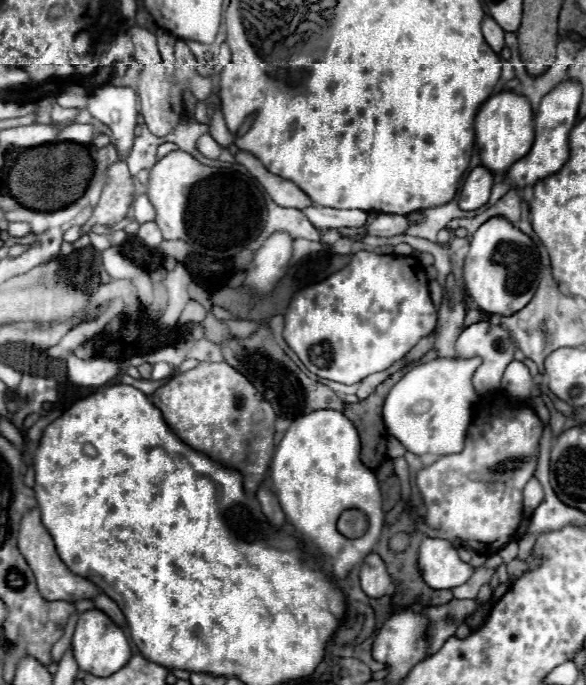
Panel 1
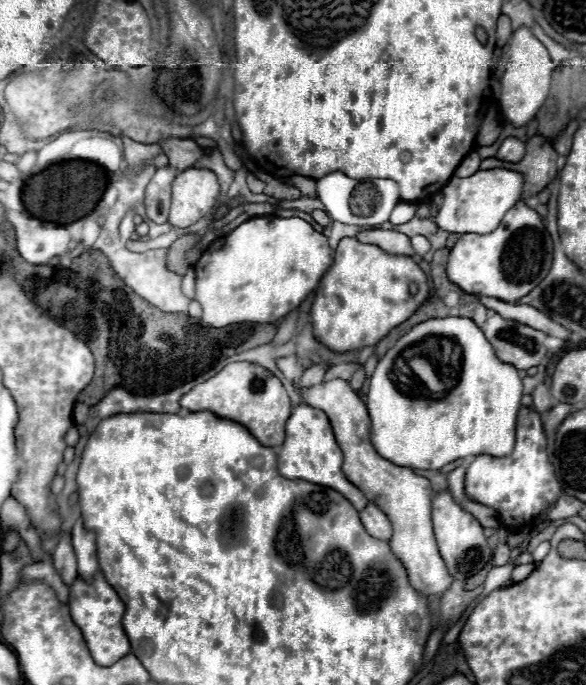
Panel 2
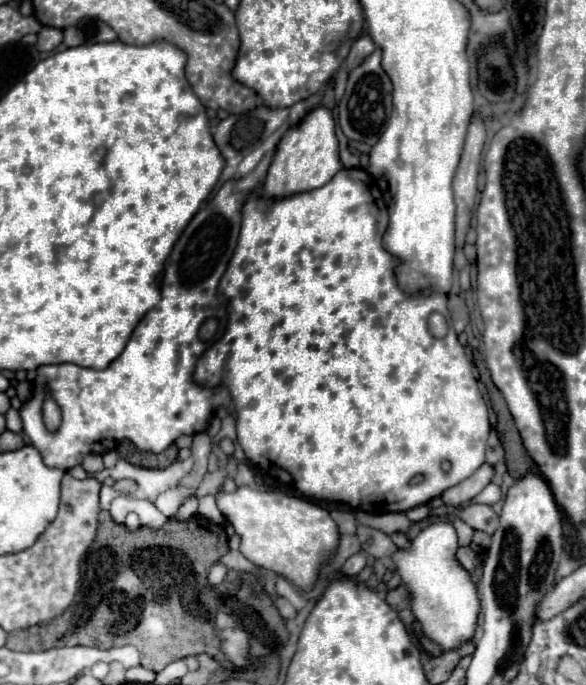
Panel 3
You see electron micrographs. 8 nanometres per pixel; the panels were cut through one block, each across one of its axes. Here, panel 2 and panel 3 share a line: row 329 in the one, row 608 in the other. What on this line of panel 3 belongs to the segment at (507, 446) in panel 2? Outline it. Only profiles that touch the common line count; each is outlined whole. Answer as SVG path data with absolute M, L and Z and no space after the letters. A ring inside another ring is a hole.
M434 524L422 530L410 544L410 550L400 548L392 558L396 562L396 572L412 594L412 612L430 640L440 644L442 650L454 650L474 636L480 620L476 586L470 572L466 572L454 558L458 550L456 530L452 524Z

